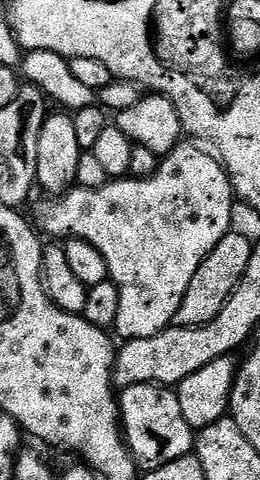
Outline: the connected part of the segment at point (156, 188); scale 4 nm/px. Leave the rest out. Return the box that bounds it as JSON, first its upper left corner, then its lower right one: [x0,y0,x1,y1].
[33,141,236,339]

